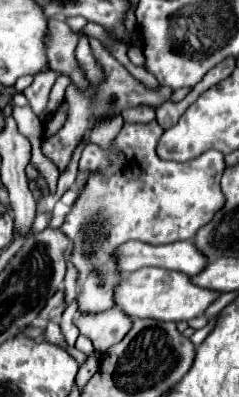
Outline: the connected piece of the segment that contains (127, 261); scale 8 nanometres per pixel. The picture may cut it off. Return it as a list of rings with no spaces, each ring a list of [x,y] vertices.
[[[128,242],[126,246],[118,248],[118,270],[122,270],[122,274],[136,272],[146,266],[178,270],[188,276],[196,276],[208,266],[208,258],[196,248],[194,242],[158,246],[146,242]]]

